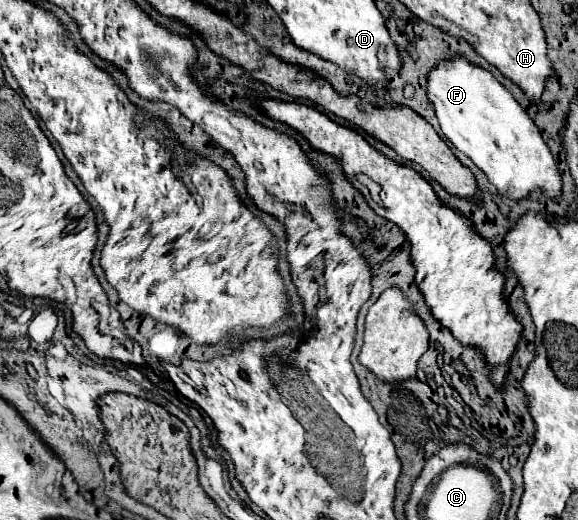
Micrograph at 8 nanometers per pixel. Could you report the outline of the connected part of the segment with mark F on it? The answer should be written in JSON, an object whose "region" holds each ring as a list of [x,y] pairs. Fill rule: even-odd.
{"region":[[[464,57],[442,61],[430,71],[428,97],[446,139],[484,171],[498,193],[516,201],[532,193],[542,193],[548,199],[562,195],[558,165],[538,127],[492,73],[472,65]]]}

